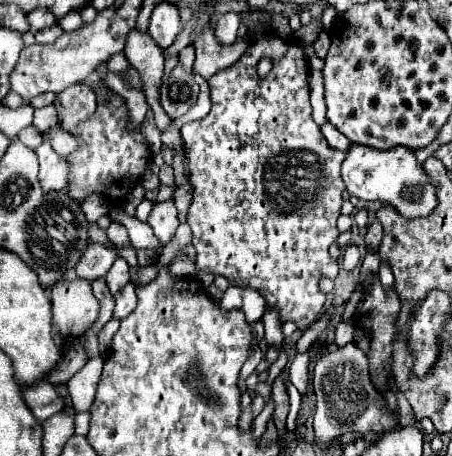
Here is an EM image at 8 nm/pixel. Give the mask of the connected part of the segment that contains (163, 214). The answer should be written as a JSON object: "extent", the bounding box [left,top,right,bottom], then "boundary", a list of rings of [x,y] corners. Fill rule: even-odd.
{"extent":[147,200,179,244],"boundary":[[[167,200],[163,204],[155,204],[153,212],[149,214],[149,220],[147,220],[155,232],[155,236],[163,242],[163,244],[169,244],[175,236],[175,230],[179,226],[179,220],[177,220],[177,208],[173,204],[173,200]]]}

